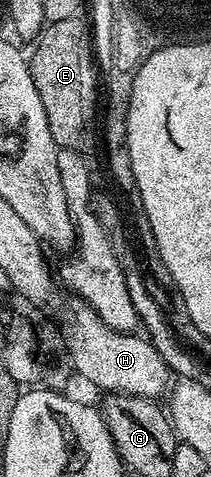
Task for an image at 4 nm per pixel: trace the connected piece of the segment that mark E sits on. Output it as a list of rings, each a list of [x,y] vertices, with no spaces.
[[[74,16],[61,22],[50,22],[44,27],[34,45],[35,53],[30,53],[29,63],[33,86],[41,94],[41,106],[45,106],[45,118],[49,118],[49,134],[53,134],[56,148],[82,149],[82,144],[91,136],[91,127],[96,127],[95,99],[101,96],[101,80],[97,75],[96,49],[93,47],[93,32],[88,21]]]

